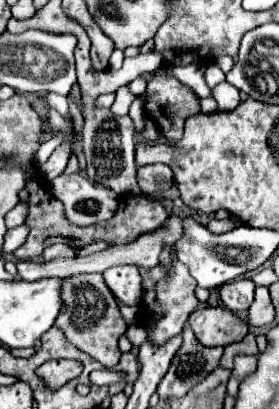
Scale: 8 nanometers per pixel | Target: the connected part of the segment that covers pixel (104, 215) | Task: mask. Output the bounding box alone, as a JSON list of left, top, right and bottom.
[50,173,118,225]

